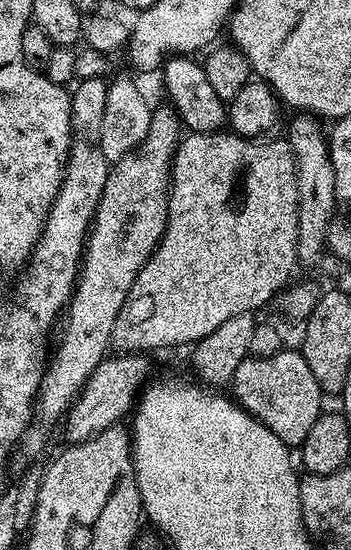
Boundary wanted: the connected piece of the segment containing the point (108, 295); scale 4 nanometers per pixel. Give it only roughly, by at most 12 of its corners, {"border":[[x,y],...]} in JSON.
{"border":[[174,108],[107,170],[37,417],[60,420],[167,230]]}

